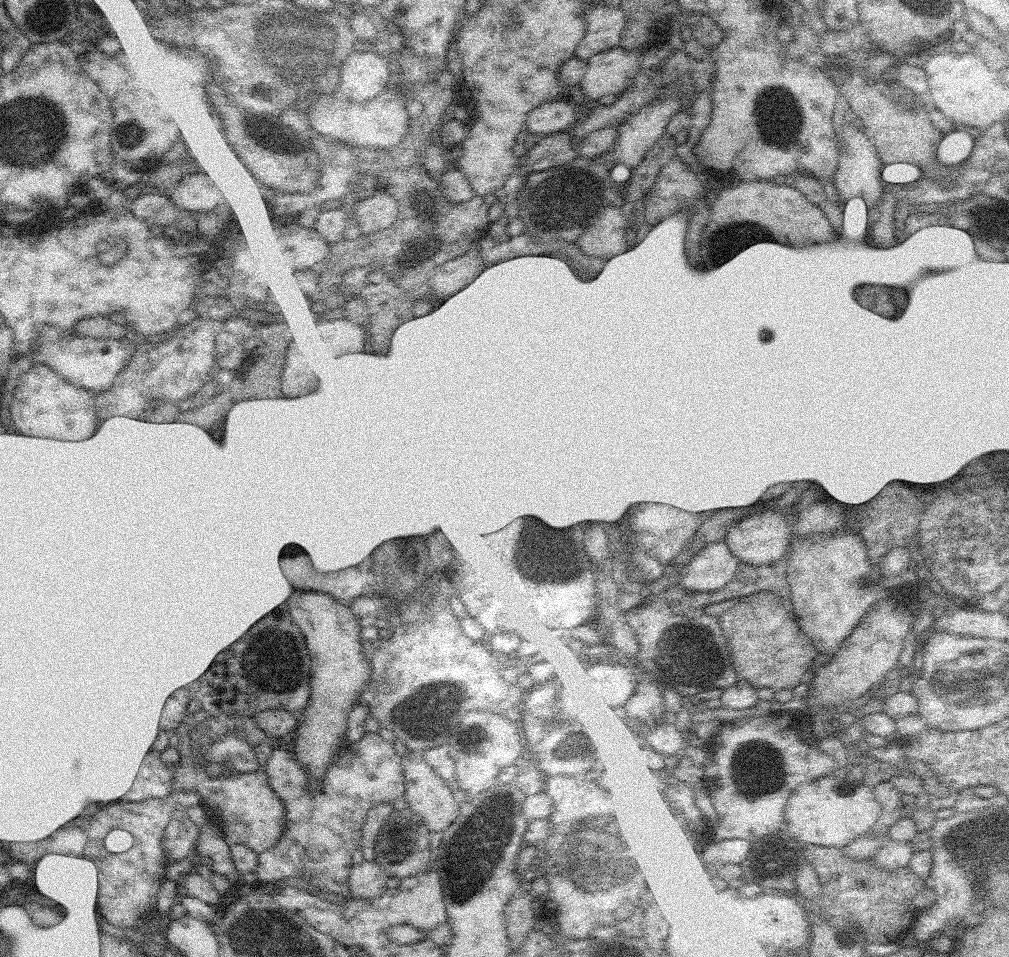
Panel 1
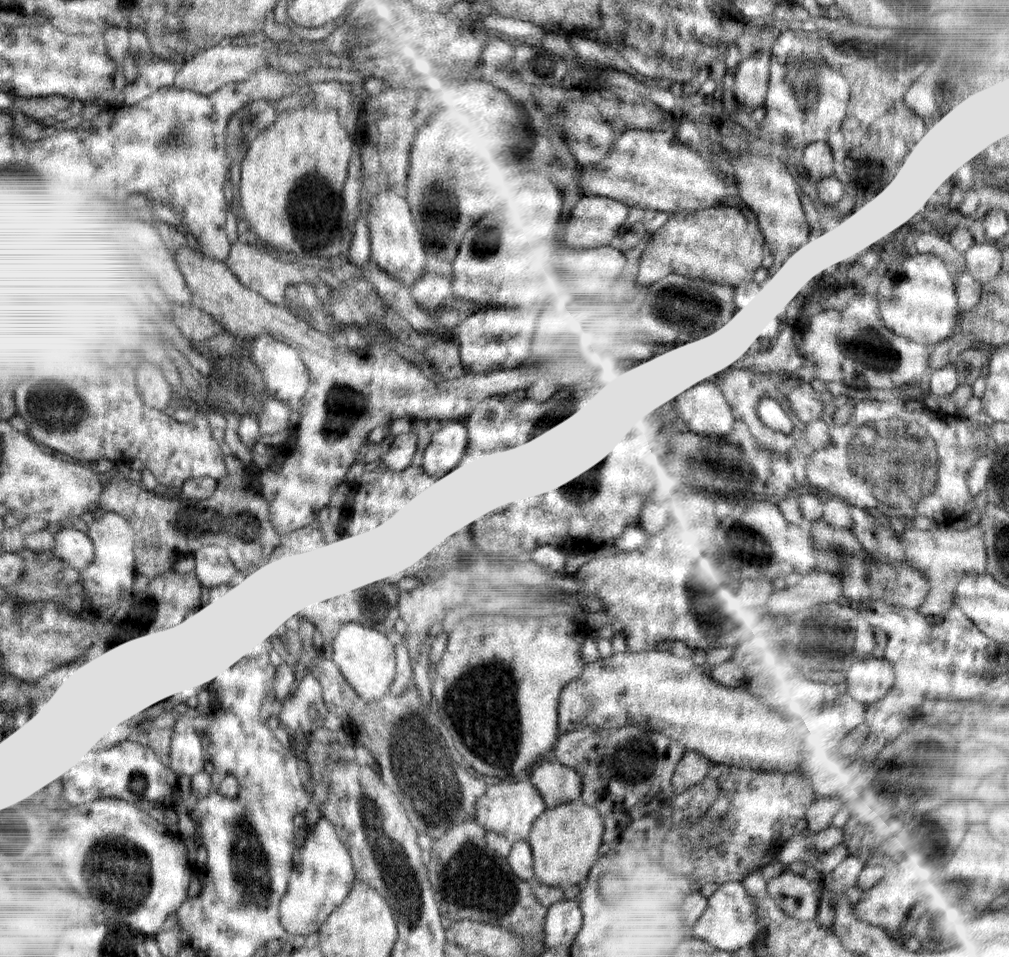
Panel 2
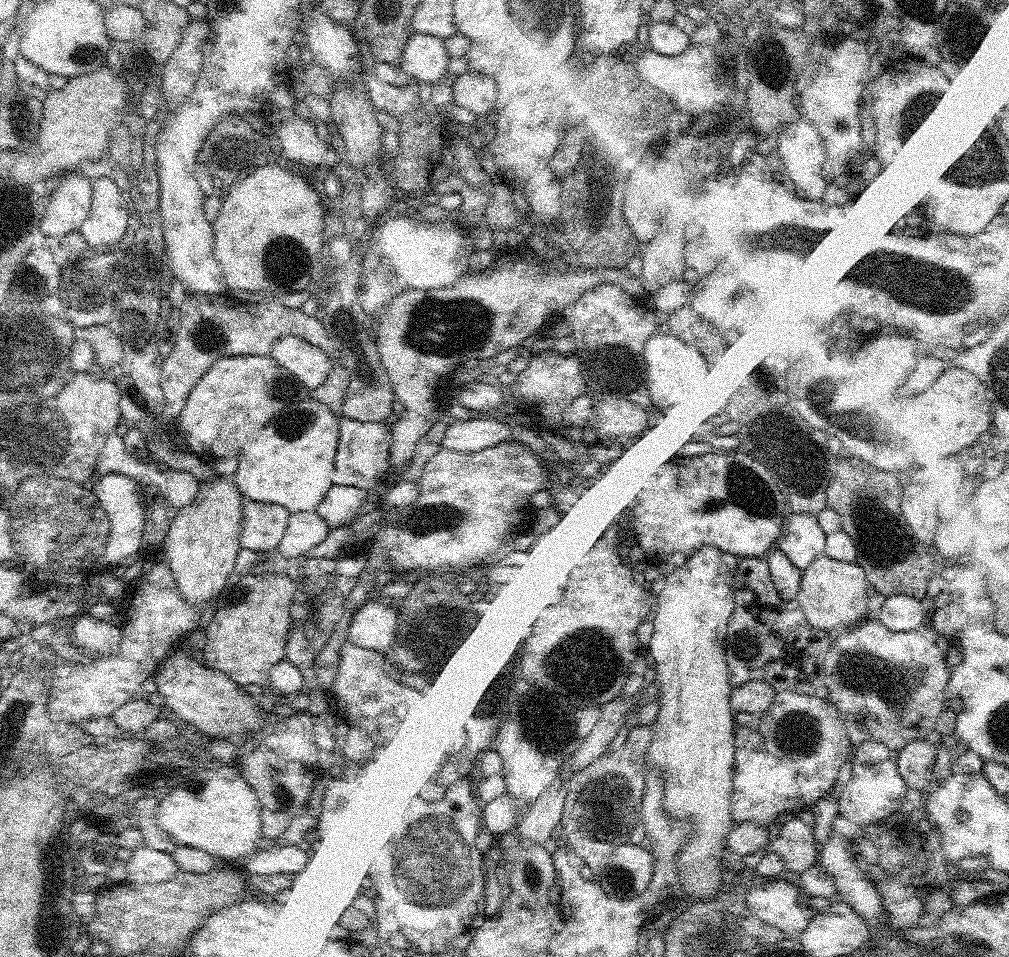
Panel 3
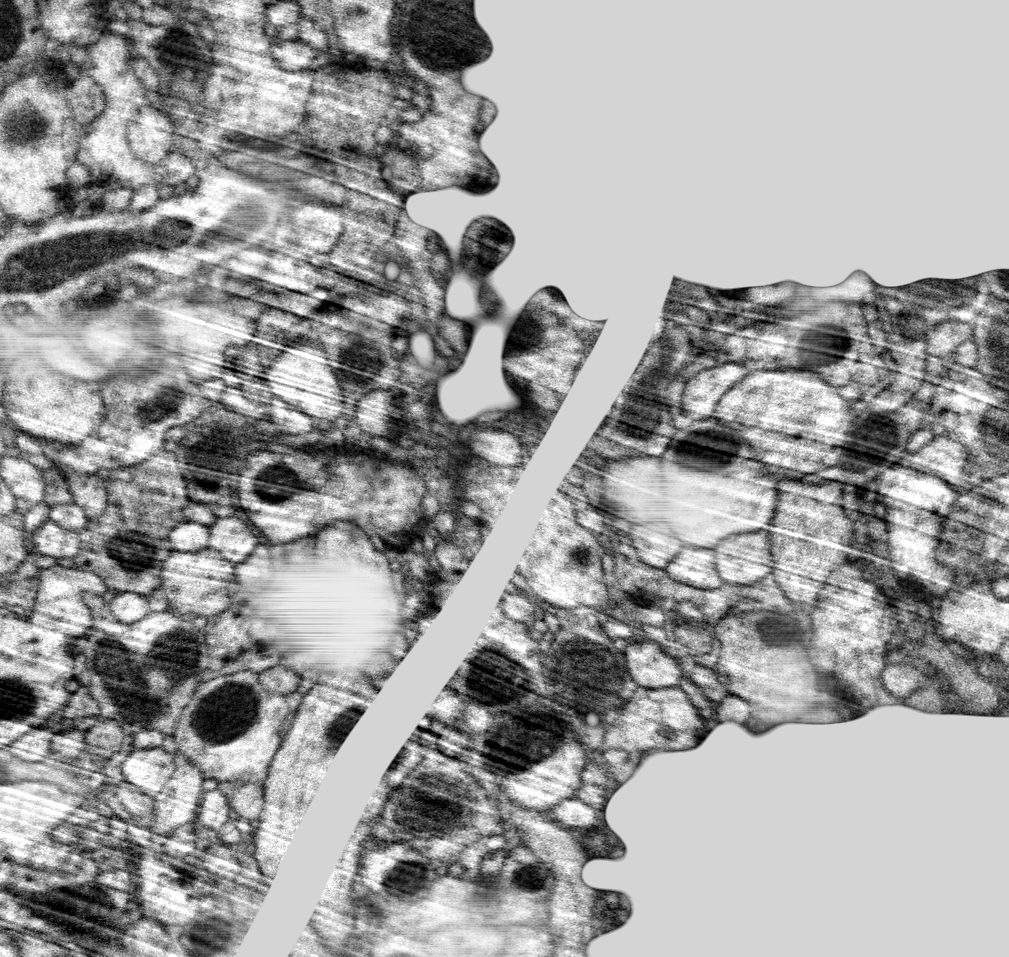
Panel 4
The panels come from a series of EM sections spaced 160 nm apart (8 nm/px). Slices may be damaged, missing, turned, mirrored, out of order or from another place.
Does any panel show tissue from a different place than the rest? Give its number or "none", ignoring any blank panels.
none

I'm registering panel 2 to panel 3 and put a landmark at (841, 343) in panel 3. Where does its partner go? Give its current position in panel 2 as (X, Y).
(310, 810)

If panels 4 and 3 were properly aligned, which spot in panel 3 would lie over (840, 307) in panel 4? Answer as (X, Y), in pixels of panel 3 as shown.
(196, 298)

